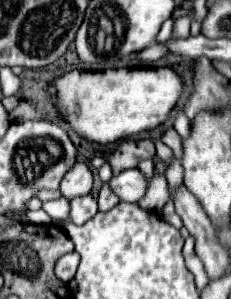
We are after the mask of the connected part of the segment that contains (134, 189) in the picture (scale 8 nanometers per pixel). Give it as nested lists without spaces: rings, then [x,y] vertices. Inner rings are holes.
[[[138,168],[120,172],[118,176],[114,176],[108,182],[108,186],[124,202],[138,202],[144,196],[146,188],[148,188],[146,180],[144,180],[144,176],[142,176],[142,172]]]

